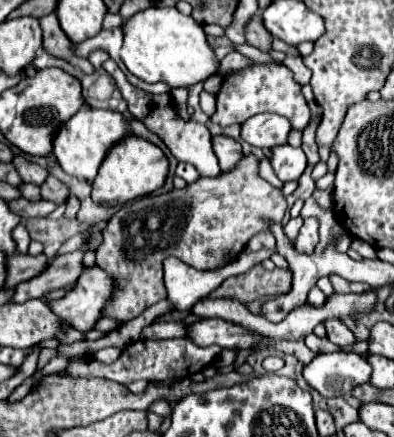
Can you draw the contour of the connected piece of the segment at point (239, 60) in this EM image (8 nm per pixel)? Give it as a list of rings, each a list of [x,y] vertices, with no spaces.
[[[230,51],[224,59],[220,59],[218,63],[218,75],[224,75],[228,71],[236,71],[236,69],[242,69],[242,67],[248,67],[252,61],[246,59],[244,55],[240,55],[238,51]]]

